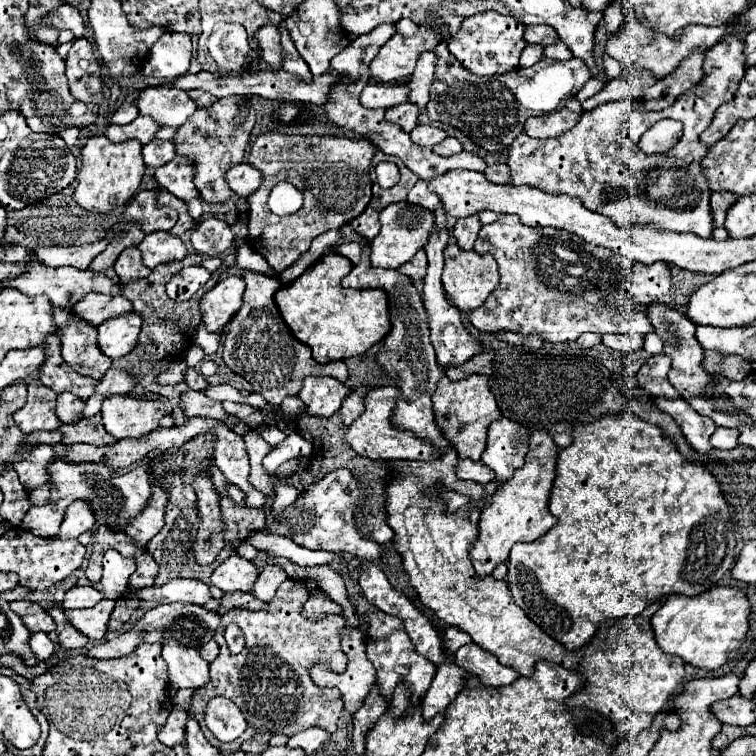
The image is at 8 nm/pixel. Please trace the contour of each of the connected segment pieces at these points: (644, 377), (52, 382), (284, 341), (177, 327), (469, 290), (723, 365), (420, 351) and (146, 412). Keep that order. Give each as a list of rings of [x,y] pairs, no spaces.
[[[665,354],[651,356],[641,366],[641,370],[637,374],[641,388],[649,396],[661,396],[661,398],[667,398],[667,400],[677,400],[679,398],[679,392],[667,380],[669,368],[671,368],[671,360]]]
[[[55,334],[45,336],[45,362],[39,368],[39,380],[59,392],[73,392],[81,400],[87,400],[91,390],[95,388],[95,380],[75,372],[61,356],[59,338]]]
[[[245,272],[243,280],[247,284],[243,306],[229,324],[223,348],[223,360],[233,372],[243,376],[255,392],[263,394],[265,400],[275,406],[279,406],[287,394],[299,394],[305,376],[333,376],[341,382],[347,380],[347,366],[341,360],[317,364],[311,358],[309,346],[291,334],[275,304],[275,292],[283,286],[279,278],[259,272]]]
[[[237,220],[237,222],[231,226],[232,232],[235,234],[235,237],[237,237],[231,254],[227,256],[221,267],[212,274],[212,277],[205,286],[202,287],[202,290],[197,292],[197,296],[193,296],[191,300],[182,302],[171,300],[171,298],[165,294],[165,284],[169,282],[169,278],[171,278],[175,272],[179,272],[182,268],[200,265],[201,262],[203,262],[203,258],[201,258],[199,254],[190,254],[183,260],[163,264],[163,266],[155,268],[147,278],[131,280],[131,282],[123,282],[123,284],[121,284],[123,296],[125,296],[127,300],[131,300],[133,310],[135,310],[137,314],[141,314],[143,326],[141,326],[141,334],[139,334],[139,340],[137,340],[137,346],[135,346],[129,354],[121,356],[119,360],[113,360],[113,362],[111,362],[111,368],[125,370],[129,376],[133,376],[135,382],[137,382],[135,386],[137,386],[139,390],[151,390],[151,392],[157,392],[157,394],[165,396],[165,398],[173,404],[172,415],[176,426],[184,425],[190,420],[190,418],[180,410],[179,404],[181,404],[181,392],[183,392],[183,390],[179,390],[179,388],[157,388],[157,384],[155,384],[155,374],[161,372],[163,368],[167,368],[173,360],[185,358],[187,352],[181,352],[181,350],[183,350],[183,348],[187,350],[187,348],[191,346],[191,342],[193,342],[191,336],[197,332],[197,326],[199,326],[199,322],[201,322],[201,312],[199,312],[199,300],[201,300],[201,296],[207,292],[207,287],[208,291],[211,290],[211,288],[220,281],[220,276],[234,265],[237,248],[247,243],[245,238],[238,238],[249,236],[248,230],[246,230],[248,229],[247,223],[241,221],[243,220]]]
[[[451,242],[445,248],[445,268],[443,268],[441,280],[443,280],[443,288],[447,296],[451,298],[453,306],[467,314],[487,302],[489,294],[499,284],[499,272],[497,272],[495,258],[491,258],[491,254],[477,254],[475,250],[463,250]]]
[[[705,350],[703,366],[705,366],[705,370],[709,370],[709,374],[719,374],[729,380],[743,380],[751,372],[749,360],[735,358],[735,356],[719,358],[719,354],[715,354],[713,350]]]
[[[363,242],[361,262],[357,266],[353,266],[353,270],[343,278],[341,284],[349,286],[349,288],[383,288],[387,292],[389,314],[391,314],[391,332],[383,340],[383,350],[377,354],[377,362],[381,364],[383,374],[397,376],[397,384],[403,390],[399,404],[395,406],[393,420],[399,428],[407,428],[407,430],[415,432],[419,438],[435,442],[435,446],[447,446],[449,440],[443,440],[443,434],[435,424],[435,414],[433,414],[433,404],[431,404],[431,394],[435,392],[437,382],[445,376],[445,370],[437,362],[435,350],[431,346],[427,316],[425,316],[423,302],[421,302],[421,296],[417,294],[415,286],[399,270],[373,268],[369,264],[367,242]]]
[[[131,394],[111,396],[101,408],[105,430],[117,440],[151,434],[165,414],[167,408],[161,400],[137,400]]]

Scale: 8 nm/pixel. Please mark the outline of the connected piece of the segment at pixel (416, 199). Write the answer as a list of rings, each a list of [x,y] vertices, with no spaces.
[[[419,180],[411,188],[411,192],[407,196],[407,202],[409,204],[419,204],[419,206],[427,208],[429,212],[435,212],[435,208],[439,206],[439,196],[427,188],[427,182],[425,180]]]

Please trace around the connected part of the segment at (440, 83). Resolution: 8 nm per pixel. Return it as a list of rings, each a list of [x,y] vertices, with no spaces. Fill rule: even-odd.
[[[445,44],[437,46],[435,54],[439,62],[431,84],[431,100],[425,106],[429,120],[459,128],[479,148],[495,154],[501,154],[511,146],[513,138],[523,132],[527,118],[559,110],[561,102],[575,96],[577,90],[591,78],[591,70],[581,58],[571,58],[567,62],[541,58],[531,68],[519,66],[505,74],[477,76],[461,66],[457,58],[451,58]]]

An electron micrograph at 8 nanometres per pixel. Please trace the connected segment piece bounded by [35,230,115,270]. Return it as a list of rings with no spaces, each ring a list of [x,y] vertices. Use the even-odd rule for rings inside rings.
[[[107,230],[107,236],[103,240],[85,246],[41,246],[35,250],[35,256],[47,266],[73,266],[85,270],[91,264],[91,258],[107,248],[111,238],[115,238],[115,230]]]

